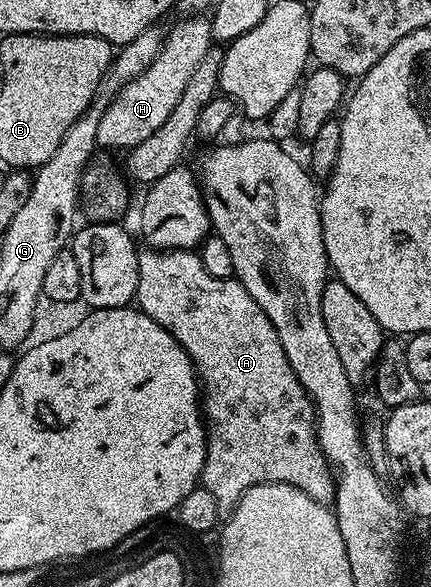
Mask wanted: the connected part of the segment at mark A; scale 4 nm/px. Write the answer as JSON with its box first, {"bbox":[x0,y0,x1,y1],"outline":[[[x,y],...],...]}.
{"bbox":[135,248,336,508],"outline":[[[144,248],[139,251],[140,259],[138,260],[138,284],[136,285],[135,305],[150,320],[162,324],[178,344],[190,356],[192,367],[196,370],[199,389],[202,391],[202,421],[204,429],[208,435],[206,448],[206,460],[204,461],[204,471],[200,474],[200,482],[210,492],[214,492],[214,500],[218,500],[221,508],[235,507],[240,501],[240,497],[249,490],[251,486],[257,486],[259,482],[285,482],[291,486],[297,486],[306,496],[314,500],[328,504],[336,497],[336,483],[334,481],[333,471],[324,459],[324,454],[320,451],[320,444],[316,440],[316,407],[312,405],[312,399],[308,397],[307,392],[302,388],[302,384],[292,371],[292,368],[286,360],[286,352],[282,352],[282,344],[278,340],[278,332],[274,332],[274,324],[270,324],[270,316],[258,308],[258,300],[246,292],[246,288],[235,276],[230,278],[219,278],[210,276],[210,272],[204,266],[199,253],[191,250],[153,250]]]}

